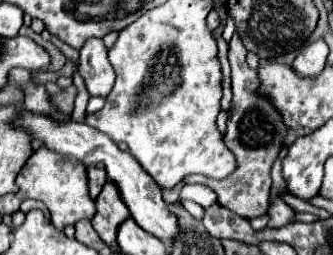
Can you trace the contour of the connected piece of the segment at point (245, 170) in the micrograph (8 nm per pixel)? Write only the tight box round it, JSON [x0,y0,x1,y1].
[185,31,287,219]

